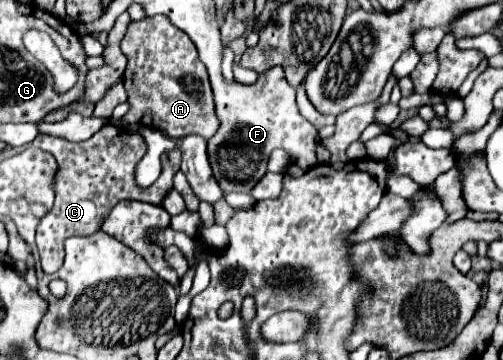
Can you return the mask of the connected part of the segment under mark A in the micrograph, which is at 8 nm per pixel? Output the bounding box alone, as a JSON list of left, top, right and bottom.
[122,16,220,140]

